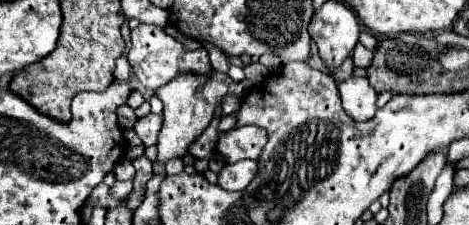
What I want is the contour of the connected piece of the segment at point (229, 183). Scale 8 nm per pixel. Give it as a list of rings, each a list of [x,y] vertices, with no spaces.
[[[240,160],[236,164],[226,164],[218,172],[218,186],[224,190],[244,190],[258,174],[256,160]]]

